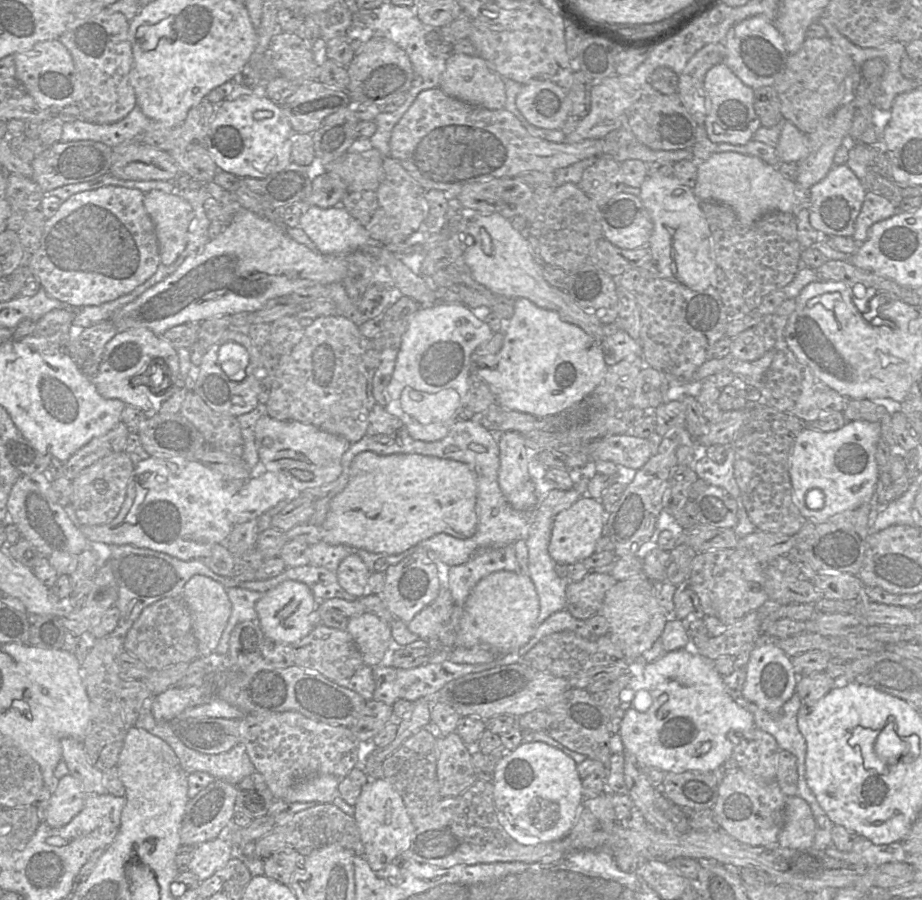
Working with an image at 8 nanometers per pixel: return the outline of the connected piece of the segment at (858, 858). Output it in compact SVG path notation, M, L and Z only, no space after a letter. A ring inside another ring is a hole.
M857 837L849 852L838 851L832 845L825 852L835 859L869 867L890 862L903 862L906 857L900 842L876 845L864 837Z

